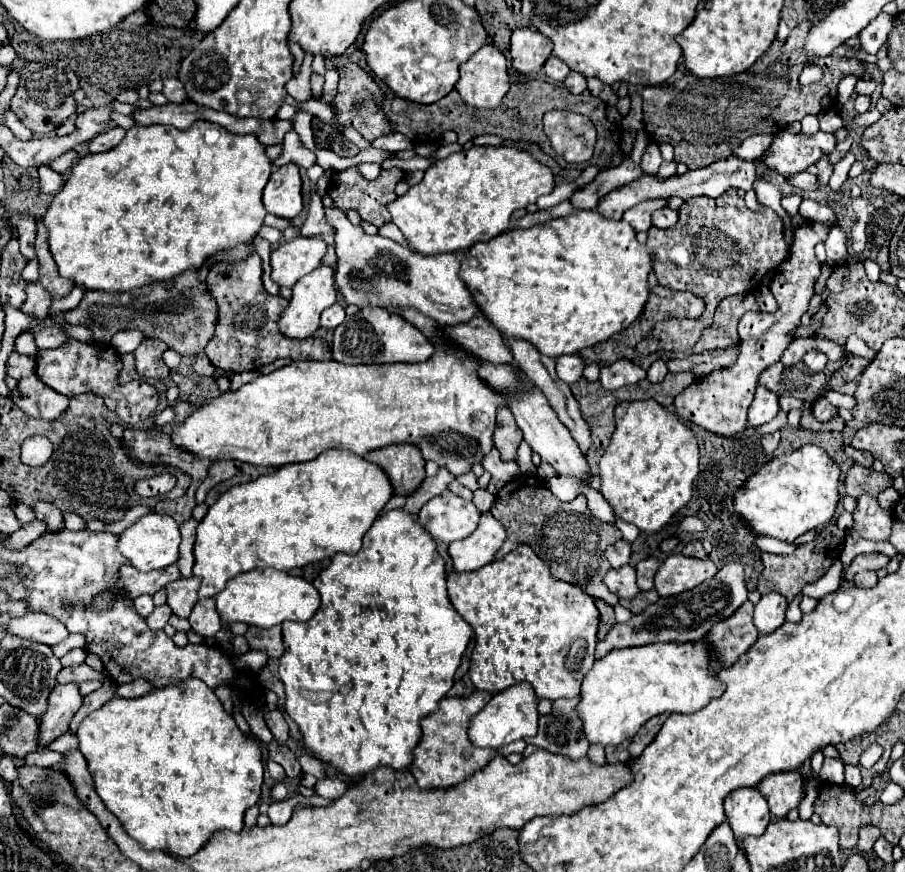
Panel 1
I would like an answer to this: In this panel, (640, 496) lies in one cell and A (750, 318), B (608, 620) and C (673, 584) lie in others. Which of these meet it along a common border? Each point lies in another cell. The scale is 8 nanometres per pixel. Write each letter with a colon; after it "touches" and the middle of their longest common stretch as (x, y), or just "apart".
A: touches (679, 417)
B: apart
C: apart

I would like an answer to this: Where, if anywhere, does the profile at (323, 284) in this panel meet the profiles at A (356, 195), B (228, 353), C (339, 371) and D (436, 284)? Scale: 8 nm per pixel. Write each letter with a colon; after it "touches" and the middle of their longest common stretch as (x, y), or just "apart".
A: apart
B: touches (284, 334)
C: apart
D: touches (335, 283)

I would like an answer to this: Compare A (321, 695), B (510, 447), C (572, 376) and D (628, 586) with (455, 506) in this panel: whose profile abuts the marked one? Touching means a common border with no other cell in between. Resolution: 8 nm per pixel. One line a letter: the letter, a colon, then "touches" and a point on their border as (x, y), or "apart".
A: touches (424, 528)
B: apart
C: apart
D: apart

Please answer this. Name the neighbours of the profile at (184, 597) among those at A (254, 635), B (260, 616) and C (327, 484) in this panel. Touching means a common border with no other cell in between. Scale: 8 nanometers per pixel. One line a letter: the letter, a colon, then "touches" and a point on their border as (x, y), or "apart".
A: apart
B: apart
C: touches (199, 585)

